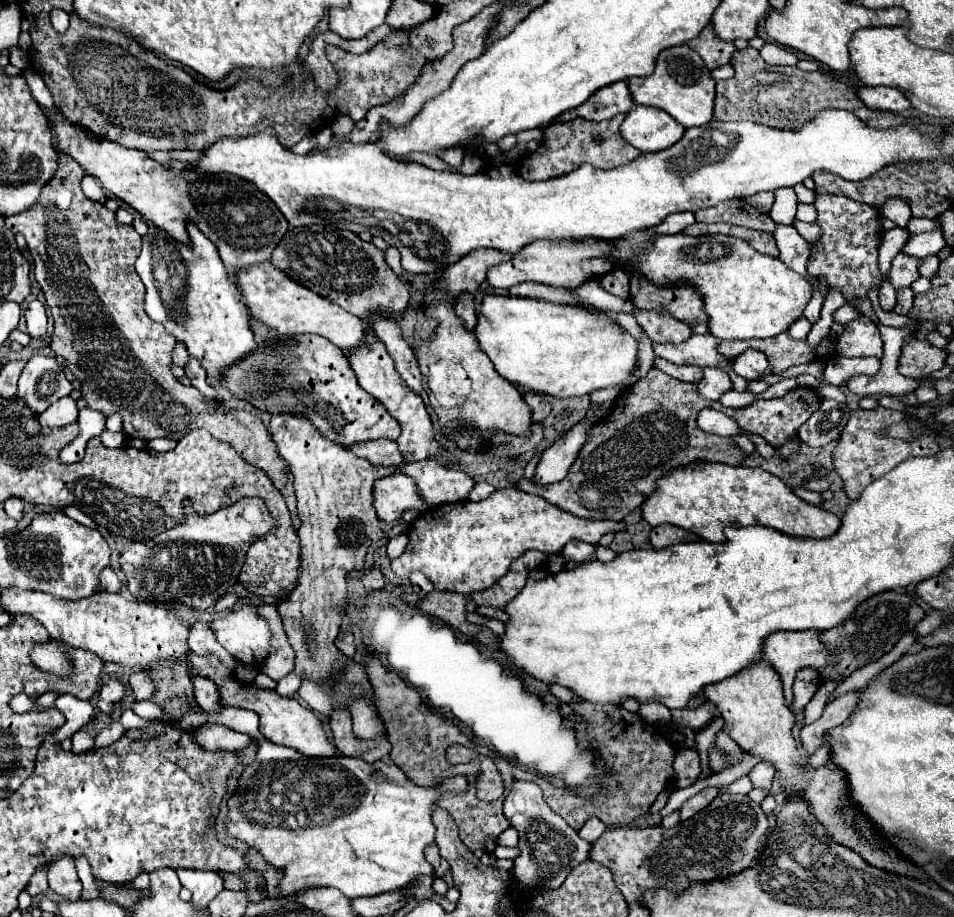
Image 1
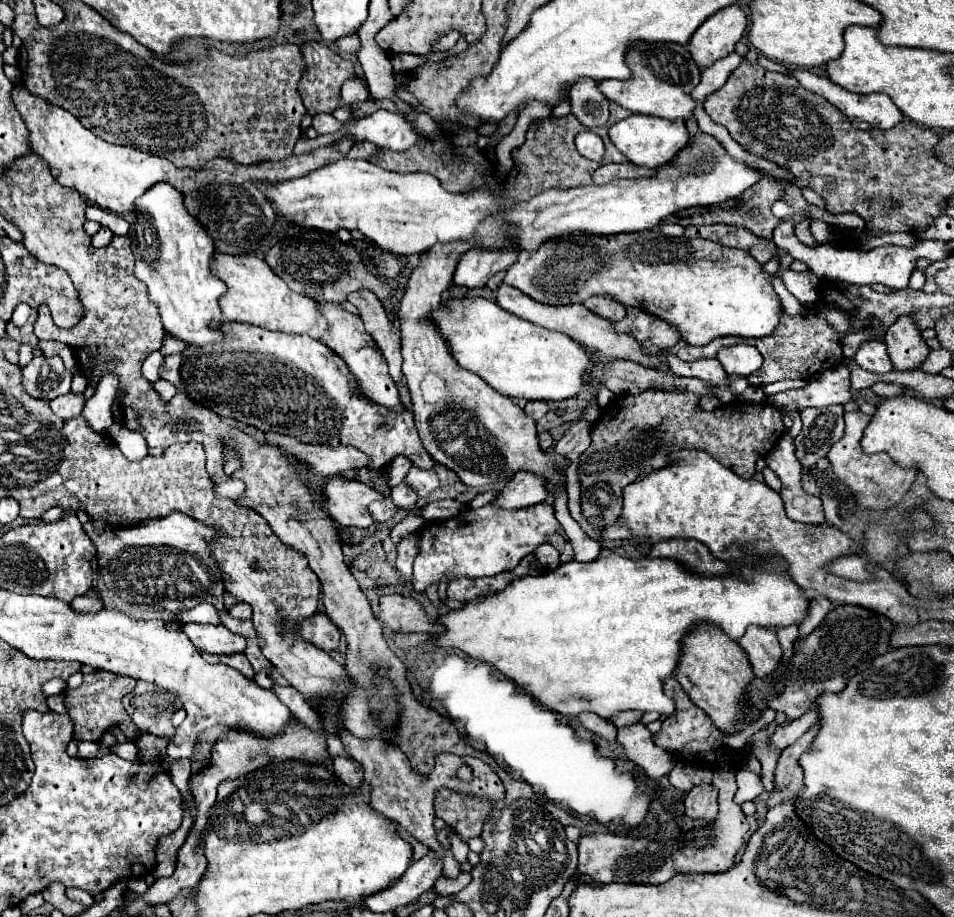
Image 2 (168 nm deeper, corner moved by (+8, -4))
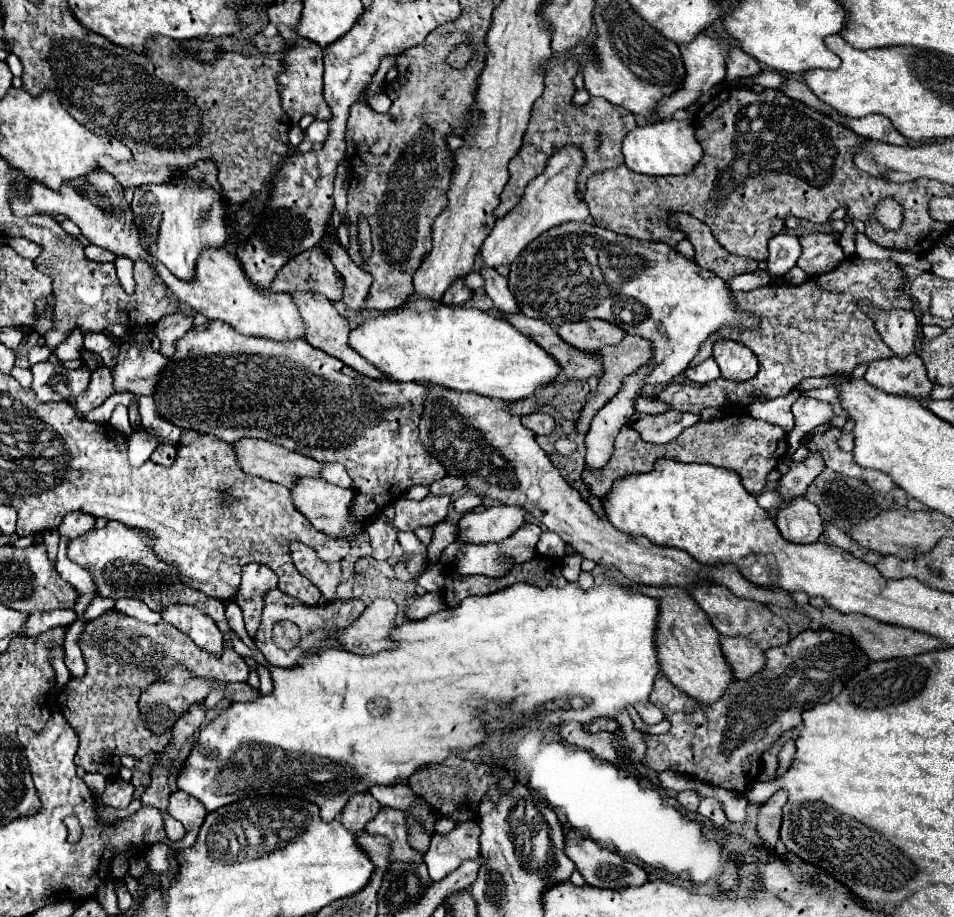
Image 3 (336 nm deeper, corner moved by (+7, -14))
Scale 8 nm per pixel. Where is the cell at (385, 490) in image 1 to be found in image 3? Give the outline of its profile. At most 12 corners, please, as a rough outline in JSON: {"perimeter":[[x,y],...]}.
{"perimeter":[[321,478],[291,488],[293,506],[335,538],[359,534],[349,522],[353,490]]}

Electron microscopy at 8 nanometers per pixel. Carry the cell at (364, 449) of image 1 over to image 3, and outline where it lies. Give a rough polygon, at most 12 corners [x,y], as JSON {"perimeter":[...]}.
{"perimeter":[[267,440],[231,444],[247,476],[293,488],[321,464]]}

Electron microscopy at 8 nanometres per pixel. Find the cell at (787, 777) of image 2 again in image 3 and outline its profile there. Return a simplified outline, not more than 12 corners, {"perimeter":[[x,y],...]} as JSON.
{"perimeter":[[787,792],[773,794],[759,808],[757,834],[767,844],[779,842],[781,808]]}

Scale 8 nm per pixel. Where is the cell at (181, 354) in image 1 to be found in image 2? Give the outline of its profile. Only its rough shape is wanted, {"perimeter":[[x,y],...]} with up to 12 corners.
{"perimeter":[[172,336],[164,338],[162,356],[180,354],[186,344]]}

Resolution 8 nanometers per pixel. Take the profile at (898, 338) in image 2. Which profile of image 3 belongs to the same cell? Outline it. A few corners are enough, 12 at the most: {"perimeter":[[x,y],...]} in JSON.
{"perimeter":[[865,300],[881,340],[897,356],[913,352],[917,318],[911,310],[877,312]]}

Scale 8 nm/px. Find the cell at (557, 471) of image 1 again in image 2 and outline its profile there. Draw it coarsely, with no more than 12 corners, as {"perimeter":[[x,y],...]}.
{"perimeter":[[516,472],[494,500],[502,508],[524,508],[548,498],[544,478]]}

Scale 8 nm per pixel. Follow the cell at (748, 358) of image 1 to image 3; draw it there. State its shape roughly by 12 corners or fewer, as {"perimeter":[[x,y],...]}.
{"perimeter":[[717,340],[713,358],[725,380],[757,374],[757,356],[741,342]]}

